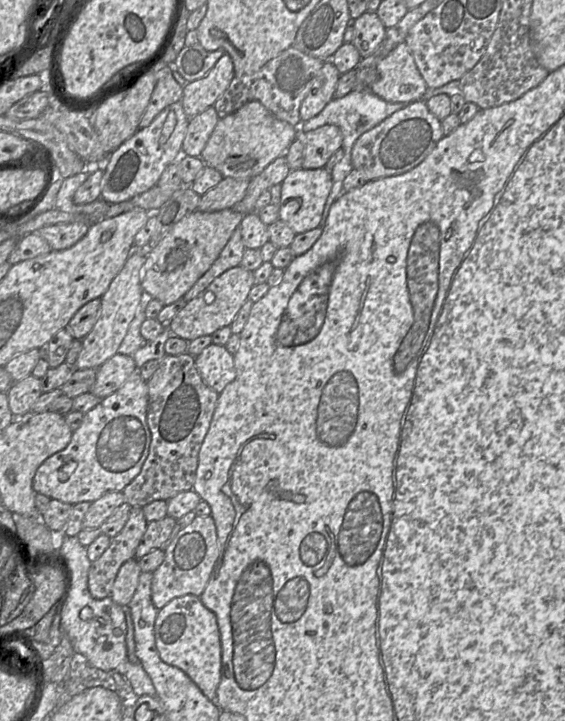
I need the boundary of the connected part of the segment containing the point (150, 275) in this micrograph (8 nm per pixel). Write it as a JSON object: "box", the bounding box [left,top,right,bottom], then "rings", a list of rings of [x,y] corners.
{"box":[141,208,244,306],"rings":[[[238,208],[215,212],[196,210],[177,222],[158,245],[146,256],[141,287],[163,306],[182,298],[211,267],[244,214]]]}

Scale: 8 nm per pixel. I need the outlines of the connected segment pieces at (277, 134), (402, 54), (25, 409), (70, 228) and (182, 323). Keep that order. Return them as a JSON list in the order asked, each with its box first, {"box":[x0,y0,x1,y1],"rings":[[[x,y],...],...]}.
[{"box":[200,101,302,179],"rings":[[[250,101],[219,119],[200,158],[223,177],[251,179],[276,158],[285,156],[290,144],[298,136],[302,137],[298,127],[279,120],[260,102]]]},{"box":[370,43,427,104],"rings":[[[401,43],[397,45],[377,66],[377,80],[370,86],[370,91],[387,102],[409,104],[421,100],[427,85],[421,76],[410,48]]]},{"box":[7,375,42,417],"rings":[[[32,375],[14,382],[7,391],[9,408],[14,417],[29,414],[31,407],[42,393],[41,379]]]},{"box":[33,221,89,251],"rings":[[[76,221],[44,226],[33,233],[44,238],[52,250],[60,251],[75,245],[86,235],[89,227],[87,221]]]},{"box":[167,266,254,342],"rings":[[[241,266],[233,267],[215,278],[205,290],[190,300],[167,324],[167,328],[172,335],[189,342],[203,335],[211,335],[224,326],[230,326],[248,300],[254,285],[253,271]]]}]

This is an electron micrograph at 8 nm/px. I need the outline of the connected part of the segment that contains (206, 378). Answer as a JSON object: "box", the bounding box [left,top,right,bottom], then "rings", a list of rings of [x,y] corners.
{"box":[195,345,236,394],"rings":[[[208,345],[195,356],[195,366],[205,384],[218,394],[236,376],[233,355],[225,345]]]}

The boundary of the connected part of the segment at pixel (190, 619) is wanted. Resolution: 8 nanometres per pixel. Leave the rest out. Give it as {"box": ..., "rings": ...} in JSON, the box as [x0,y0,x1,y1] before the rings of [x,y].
{"box":[154,596,221,701],"rings":[[[200,596],[174,598],[161,608],[154,623],[155,644],[163,662],[182,670],[212,701],[221,678],[220,632],[215,615],[200,601]]]}

